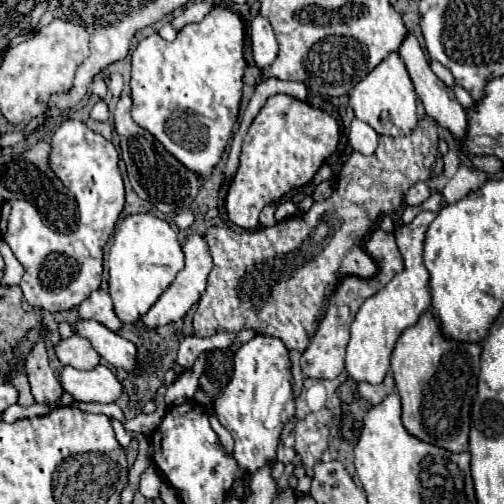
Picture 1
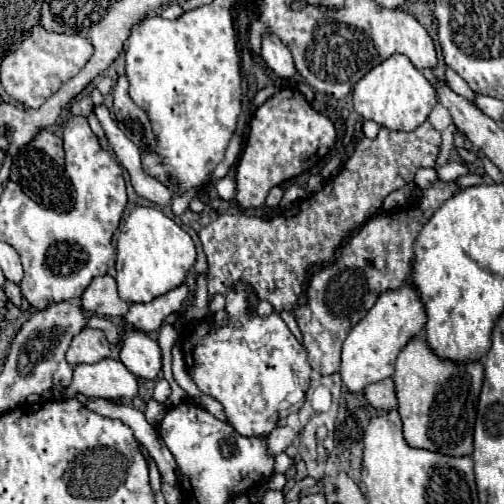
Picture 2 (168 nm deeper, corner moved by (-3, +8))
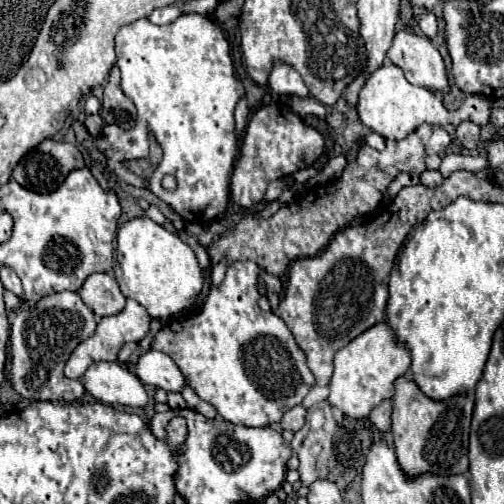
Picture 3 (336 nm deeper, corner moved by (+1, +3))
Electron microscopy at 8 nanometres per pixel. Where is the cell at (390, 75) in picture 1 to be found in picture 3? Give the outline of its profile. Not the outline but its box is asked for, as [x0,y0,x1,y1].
[357,63,491,139]

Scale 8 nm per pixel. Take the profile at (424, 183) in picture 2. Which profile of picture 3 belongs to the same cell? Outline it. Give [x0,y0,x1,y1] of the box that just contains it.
[421,171,443,187]

